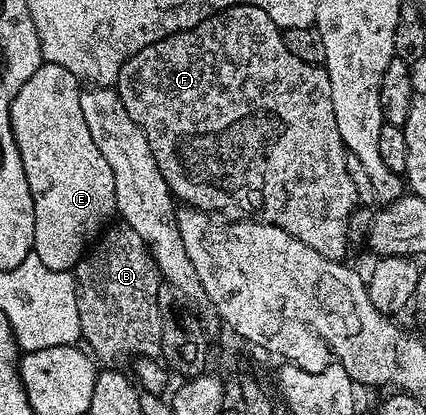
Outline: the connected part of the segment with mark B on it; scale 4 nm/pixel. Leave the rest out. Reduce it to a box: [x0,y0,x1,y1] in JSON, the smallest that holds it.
[74,222,162,367]

